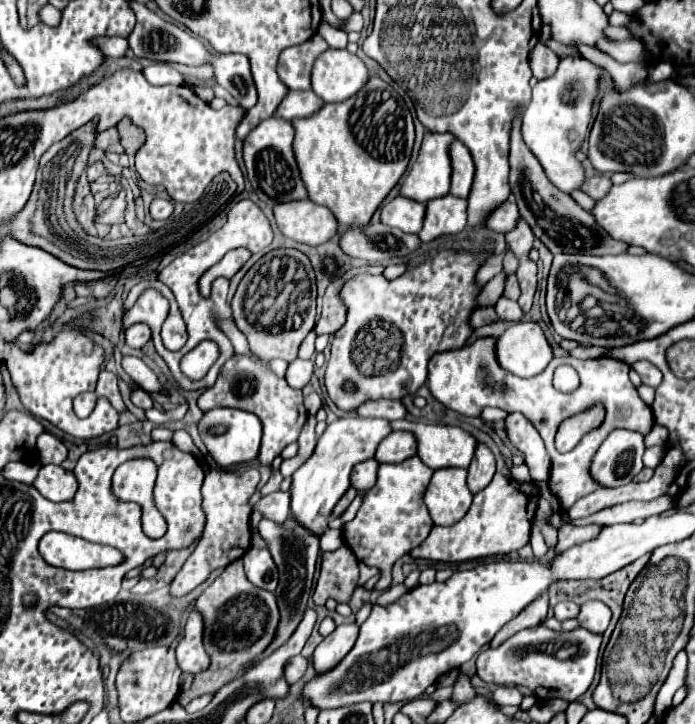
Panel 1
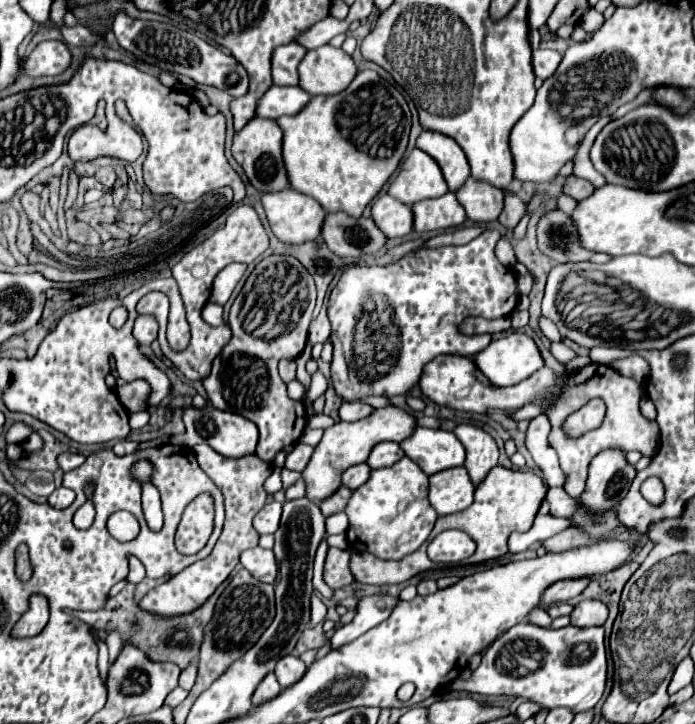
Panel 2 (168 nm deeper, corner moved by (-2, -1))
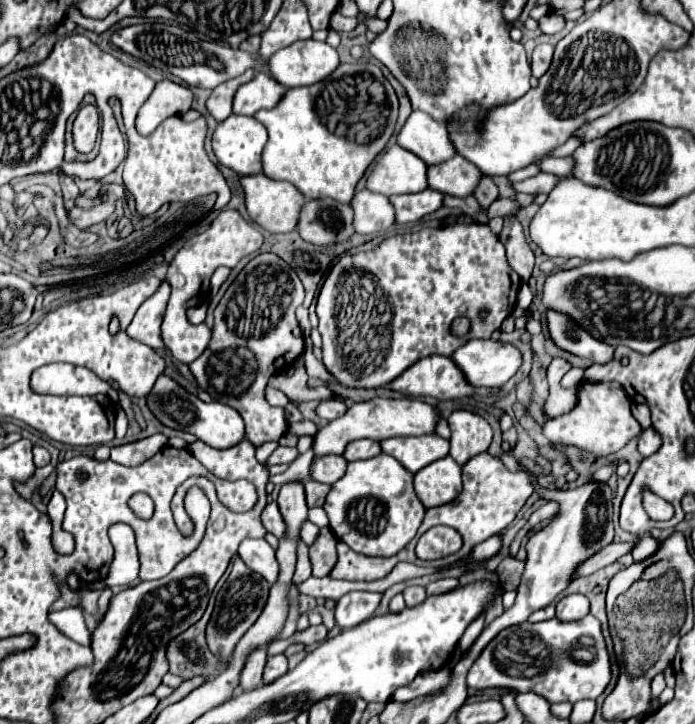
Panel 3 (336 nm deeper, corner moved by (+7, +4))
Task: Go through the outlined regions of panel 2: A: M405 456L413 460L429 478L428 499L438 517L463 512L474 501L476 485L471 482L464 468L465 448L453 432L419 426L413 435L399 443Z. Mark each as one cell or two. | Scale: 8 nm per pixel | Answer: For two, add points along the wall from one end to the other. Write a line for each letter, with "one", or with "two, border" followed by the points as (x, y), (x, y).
A: two, border (463, 466), (448, 467), (427, 476)

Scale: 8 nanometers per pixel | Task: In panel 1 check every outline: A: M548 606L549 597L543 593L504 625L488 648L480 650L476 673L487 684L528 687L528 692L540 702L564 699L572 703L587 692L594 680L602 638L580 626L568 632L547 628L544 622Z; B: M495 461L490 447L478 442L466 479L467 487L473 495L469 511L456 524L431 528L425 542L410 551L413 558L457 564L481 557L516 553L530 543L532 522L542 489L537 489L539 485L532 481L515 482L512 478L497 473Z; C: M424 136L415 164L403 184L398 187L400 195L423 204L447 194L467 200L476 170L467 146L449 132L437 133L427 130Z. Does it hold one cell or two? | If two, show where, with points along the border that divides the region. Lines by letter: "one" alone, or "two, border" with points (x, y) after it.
A: two, border (543, 623), (523, 628), (509, 636), (496, 647), (488, 648)
B: two, border (495, 471), (491, 480), (473, 496)
C: two, border (456, 140), (448, 148), (452, 166), (449, 193)

